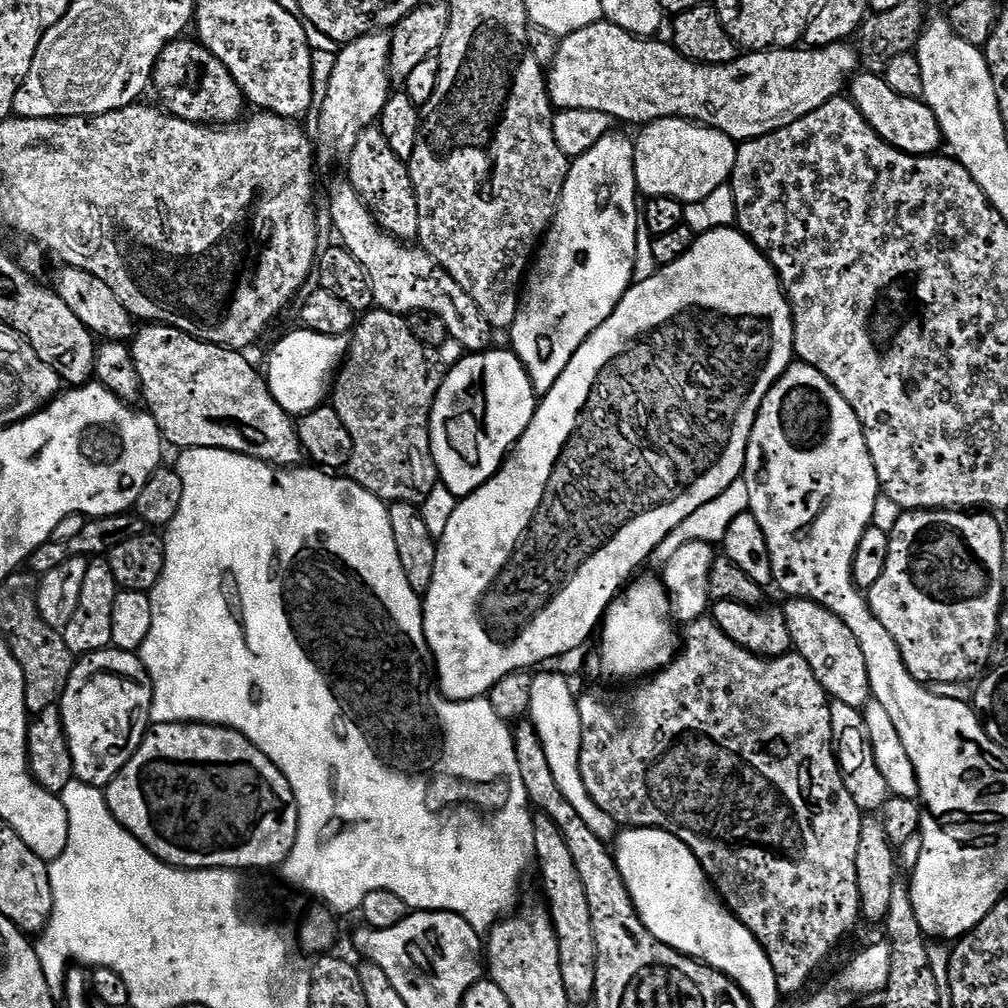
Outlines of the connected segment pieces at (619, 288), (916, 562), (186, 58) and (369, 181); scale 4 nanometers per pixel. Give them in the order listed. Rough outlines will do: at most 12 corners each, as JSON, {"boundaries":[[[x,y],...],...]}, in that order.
{"boundaries":[[[635,143],[571,161],[511,351],[538,394],[634,283]],[[988,510],[901,511],[872,613],[919,684],[971,681],[1005,607]],[[195,39],[171,40],[151,87],[169,116],[234,124],[246,99]],[[380,127],[347,153],[351,181],[376,223],[398,240],[420,235],[406,161]]]}

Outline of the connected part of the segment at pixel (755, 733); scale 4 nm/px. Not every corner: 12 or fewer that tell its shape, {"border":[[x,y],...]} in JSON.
{"border":[[711,618],[582,782],[802,991],[862,916],[830,697]]}

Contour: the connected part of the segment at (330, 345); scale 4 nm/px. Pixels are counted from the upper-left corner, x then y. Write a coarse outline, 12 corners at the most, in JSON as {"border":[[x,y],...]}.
{"border":[[305,327],[273,346],[274,402],[293,418],[329,399],[348,336]]}

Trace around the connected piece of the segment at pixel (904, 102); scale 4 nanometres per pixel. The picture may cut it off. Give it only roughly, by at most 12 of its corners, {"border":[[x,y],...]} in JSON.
{"border":[[883,75],[853,76],[850,99],[890,146],[941,151],[944,135],[923,99],[902,98]]}

